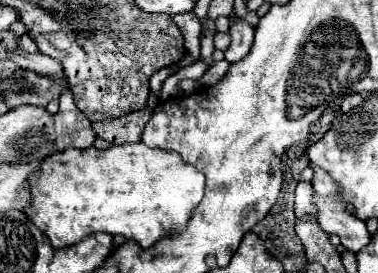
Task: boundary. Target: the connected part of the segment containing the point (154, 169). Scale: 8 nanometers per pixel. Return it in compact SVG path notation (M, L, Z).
M124 143L112 145L104 151L90 149L68 149L52 153L42 161L40 179L32 183L32 207L26 211L28 219L48 235L52 247L66 247L78 243L82 237L104 231L110 235L122 235L136 241L142 249L152 247L164 237L182 231L196 205L204 195L204 173L192 163L186 163L176 151L148 147L146 143Z

